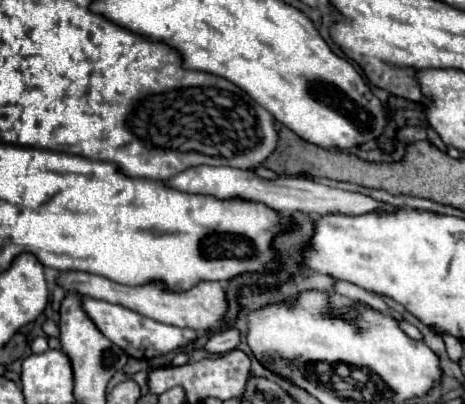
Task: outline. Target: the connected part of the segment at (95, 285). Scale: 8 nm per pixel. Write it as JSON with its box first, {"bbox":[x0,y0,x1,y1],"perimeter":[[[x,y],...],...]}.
{"bbox":[56,272,226,330],"perimeter":[[[60,272],[56,276],[56,284],[64,288],[66,294],[76,294],[76,296],[90,296],[98,300],[106,300],[112,304],[126,306],[134,312],[140,312],[148,318],[154,318],[164,324],[180,326],[180,328],[192,328],[192,330],[216,330],[222,326],[222,316],[226,312],[226,284],[222,282],[198,282],[194,288],[186,292],[172,292],[168,290],[162,282],[146,282],[140,286],[126,286],[118,284],[114,280],[108,280],[104,276],[88,274],[88,272]]]}

